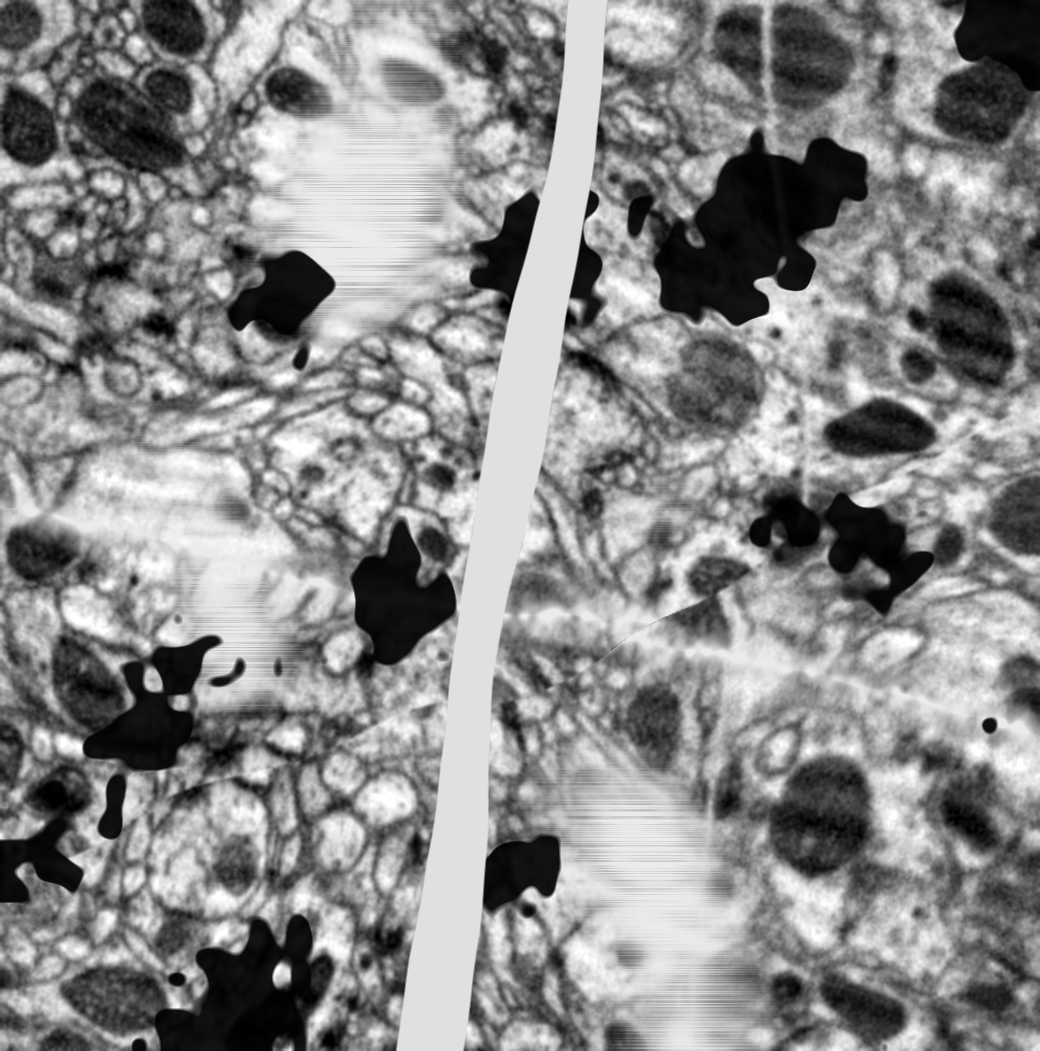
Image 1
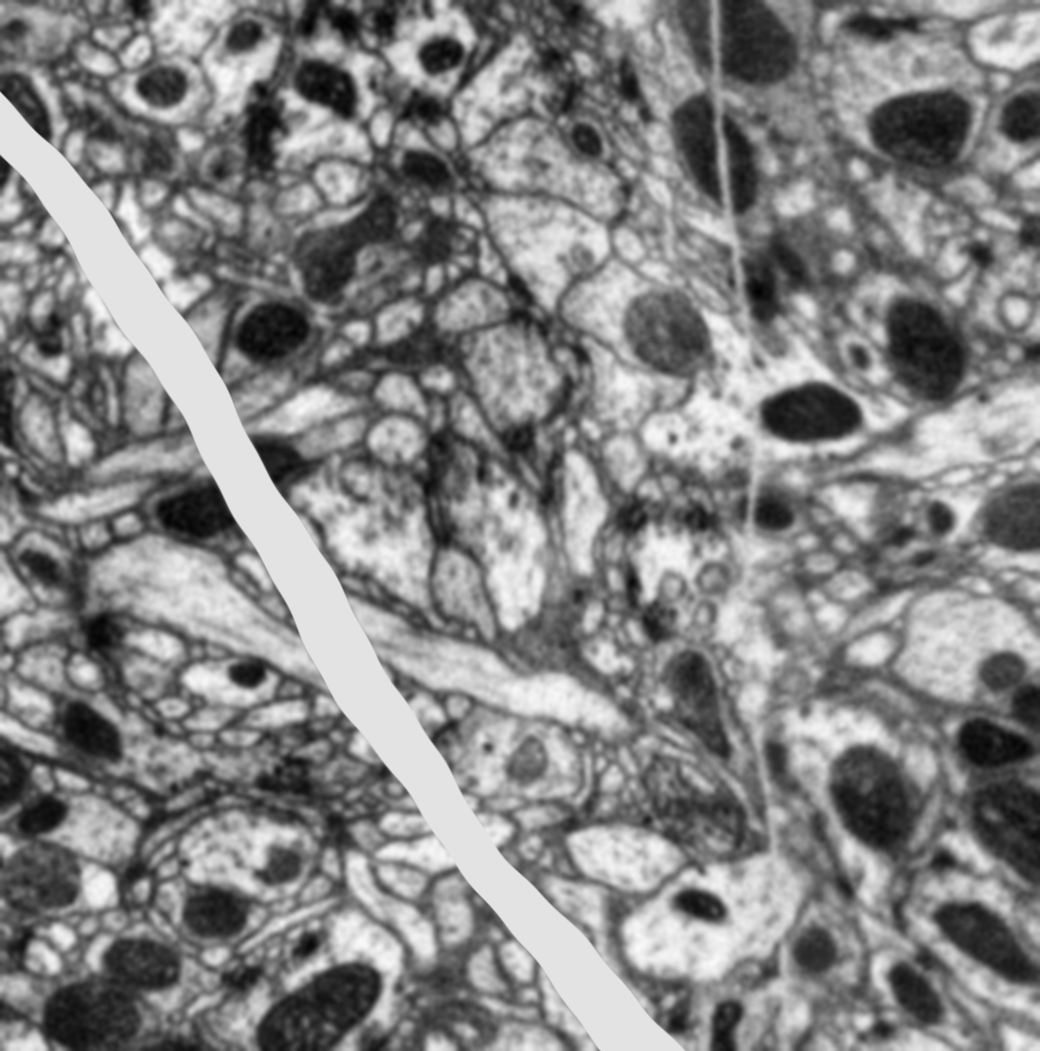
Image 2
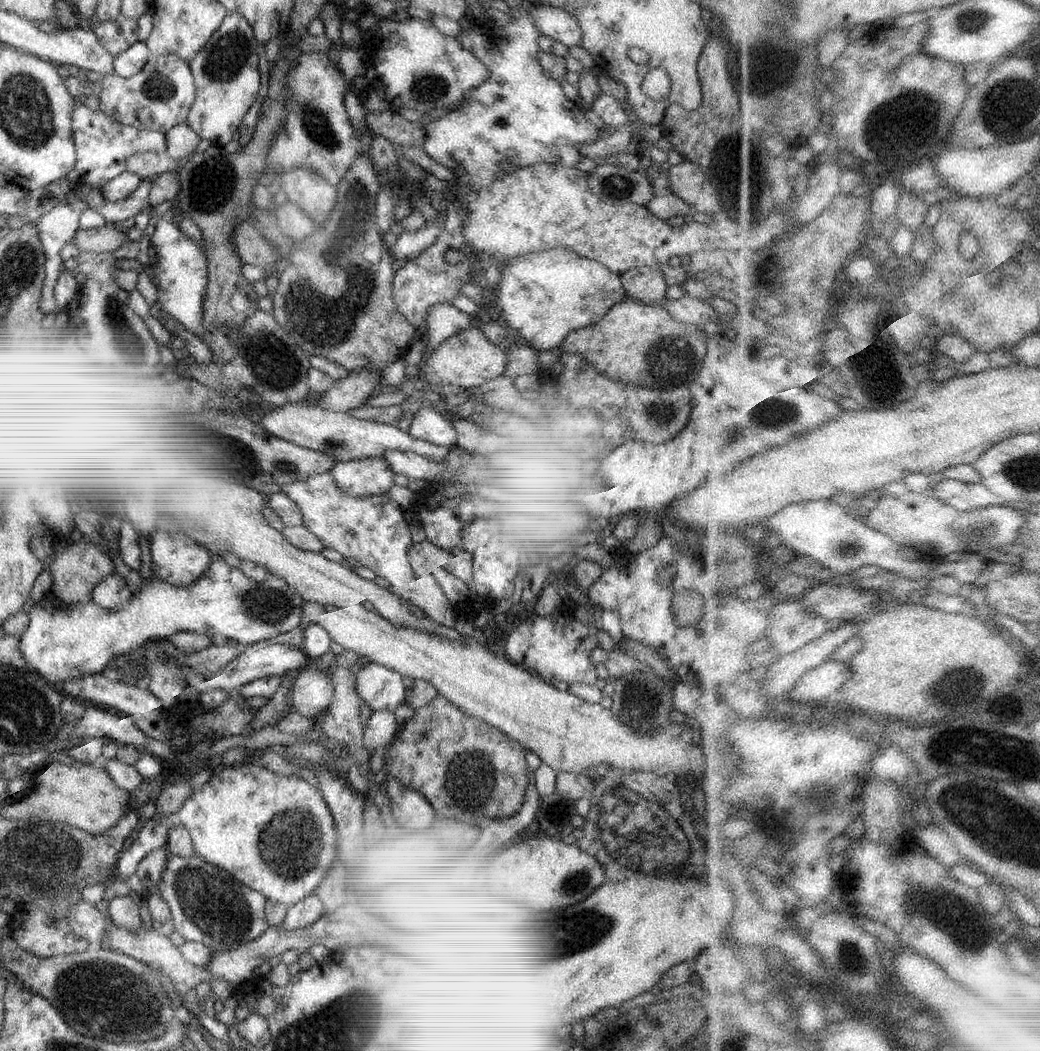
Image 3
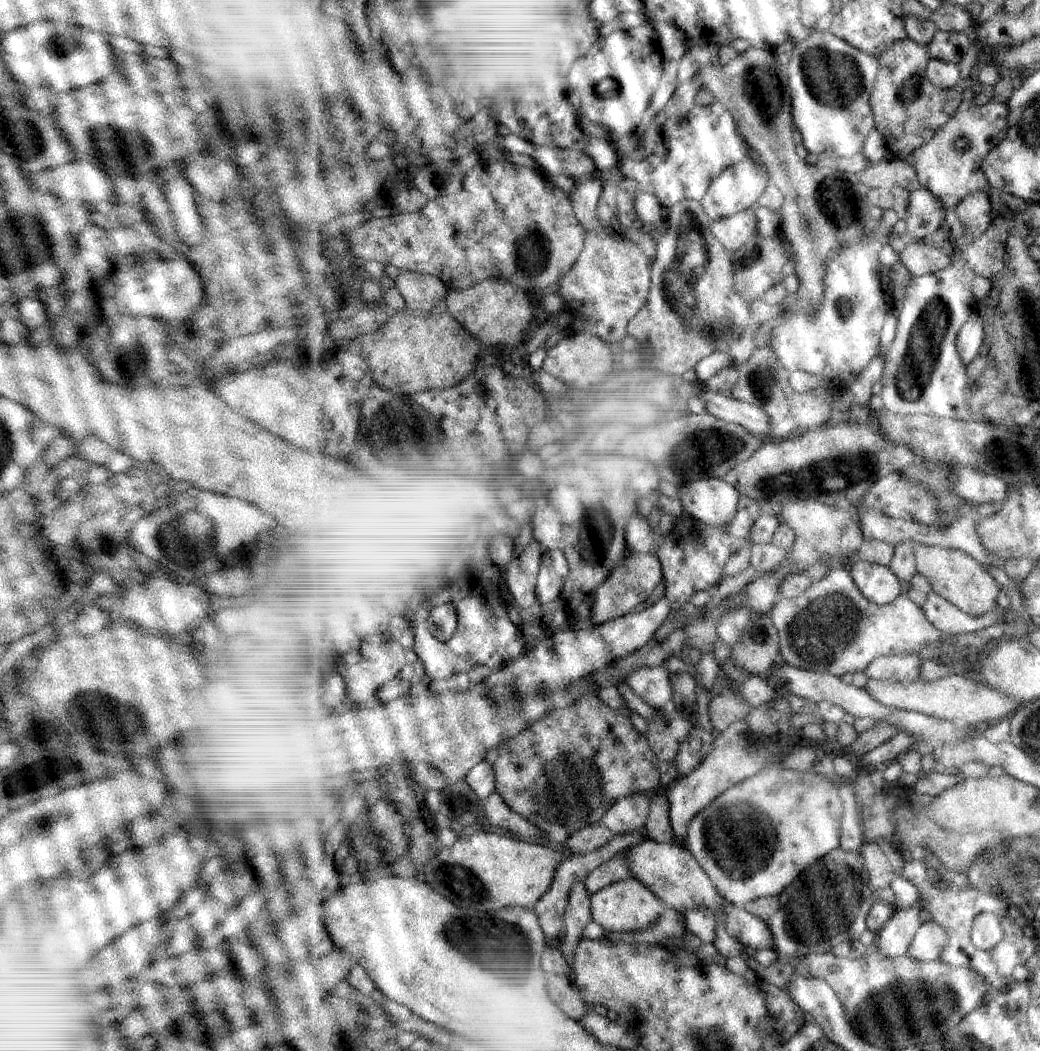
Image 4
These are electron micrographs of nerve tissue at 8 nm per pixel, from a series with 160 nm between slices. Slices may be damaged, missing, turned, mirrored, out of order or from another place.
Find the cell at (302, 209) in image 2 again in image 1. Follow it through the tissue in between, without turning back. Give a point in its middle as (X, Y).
(265, 210)

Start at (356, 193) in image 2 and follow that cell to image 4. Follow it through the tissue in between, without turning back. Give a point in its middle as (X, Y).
(737, 189)

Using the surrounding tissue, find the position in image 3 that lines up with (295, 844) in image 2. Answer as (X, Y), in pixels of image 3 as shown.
(303, 828)

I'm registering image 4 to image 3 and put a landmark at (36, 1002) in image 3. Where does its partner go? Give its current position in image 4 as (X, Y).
(998, 1008)

